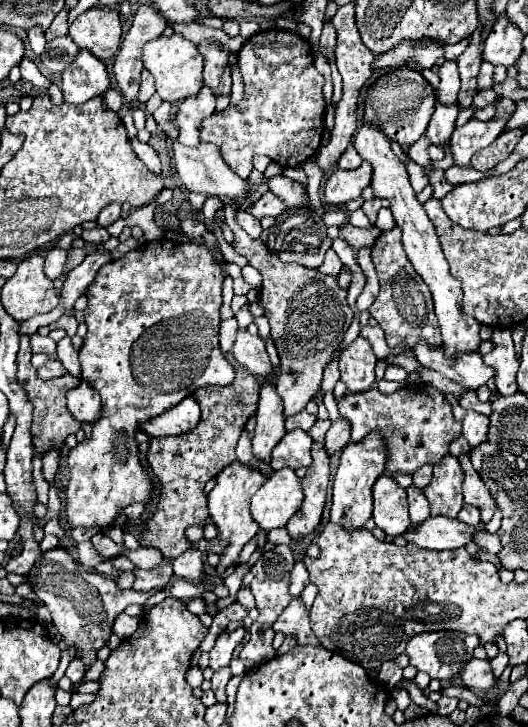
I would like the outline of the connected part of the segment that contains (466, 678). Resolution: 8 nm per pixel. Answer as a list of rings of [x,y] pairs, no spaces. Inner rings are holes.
[[[471,659],[471,663],[467,663],[467,667],[463,667],[463,671],[461,671],[461,681],[465,687],[469,687],[475,693],[489,691],[497,683],[487,659],[485,661]]]

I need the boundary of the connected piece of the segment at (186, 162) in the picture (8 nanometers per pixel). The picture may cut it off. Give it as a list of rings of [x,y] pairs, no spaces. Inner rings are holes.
[[[173,143],[173,159],[175,159],[175,169],[183,181],[183,185],[191,193],[203,193],[203,195],[213,195],[219,199],[239,199],[249,193],[249,181],[235,175],[231,167],[223,161],[221,151],[213,143],[199,143],[199,147],[185,147],[181,143]]]

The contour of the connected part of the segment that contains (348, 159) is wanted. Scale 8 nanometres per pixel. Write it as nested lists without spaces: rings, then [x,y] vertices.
[[[347,147],[347,151],[337,161],[337,167],[339,169],[357,169],[361,163],[363,163],[363,159],[359,157],[359,153],[353,147]]]

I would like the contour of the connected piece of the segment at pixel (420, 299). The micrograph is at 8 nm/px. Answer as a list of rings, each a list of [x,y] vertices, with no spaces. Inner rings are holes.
[[[395,225],[389,231],[383,231],[373,245],[373,265],[377,269],[377,277],[381,283],[381,291],[369,307],[371,317],[375,317],[385,331],[387,345],[399,347],[401,343],[415,347],[415,343],[425,341],[429,347],[441,347],[439,323],[433,313],[433,299],[429,287],[419,279],[407,253],[403,251],[403,243],[399,239],[399,227]]]

